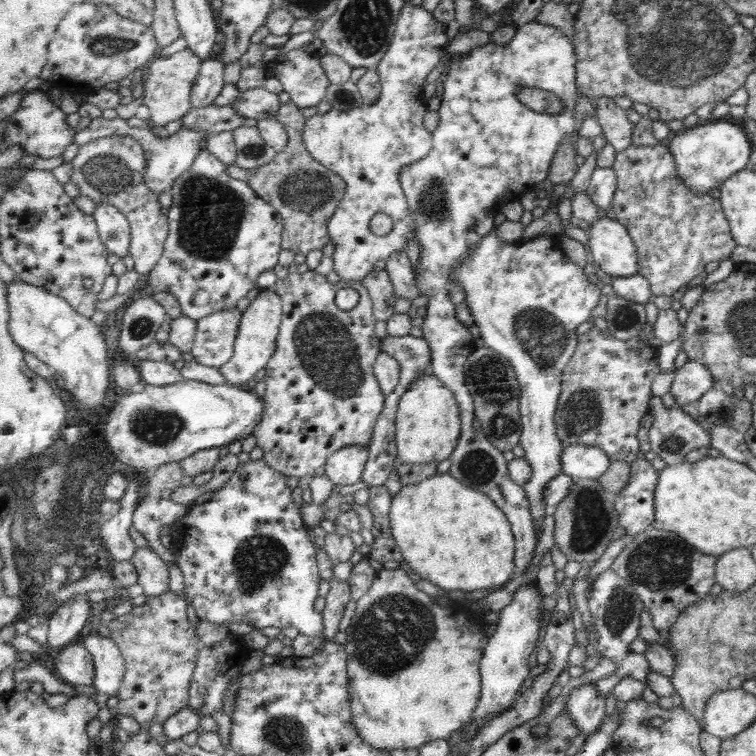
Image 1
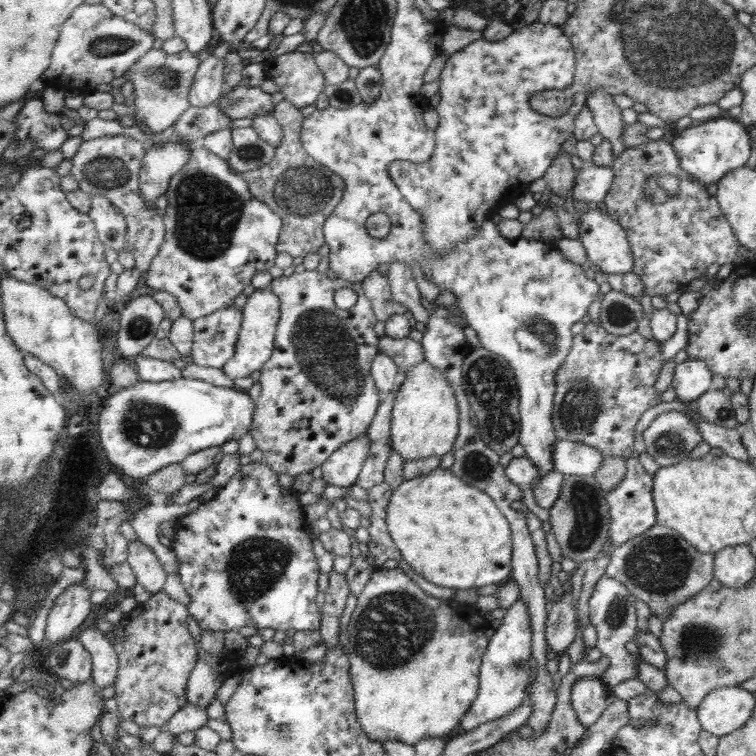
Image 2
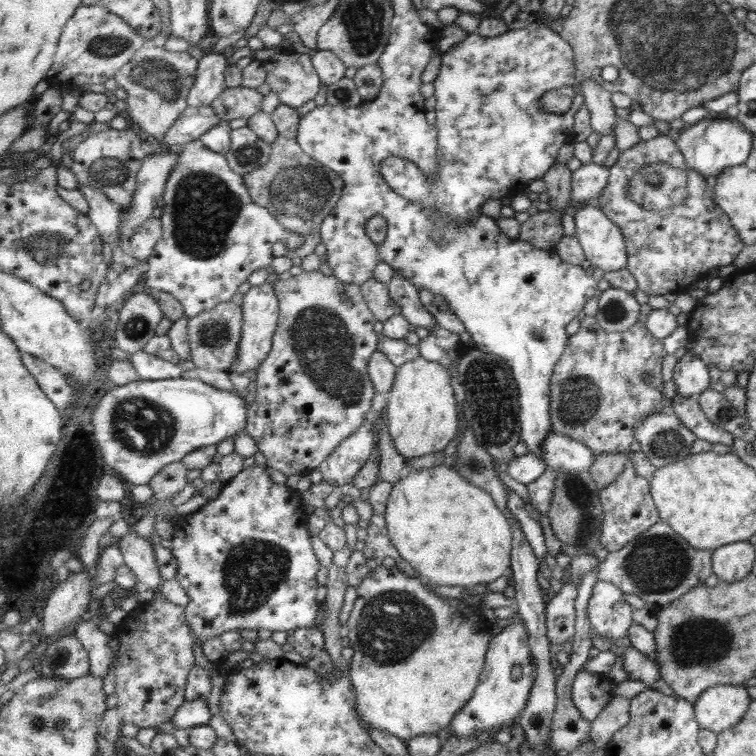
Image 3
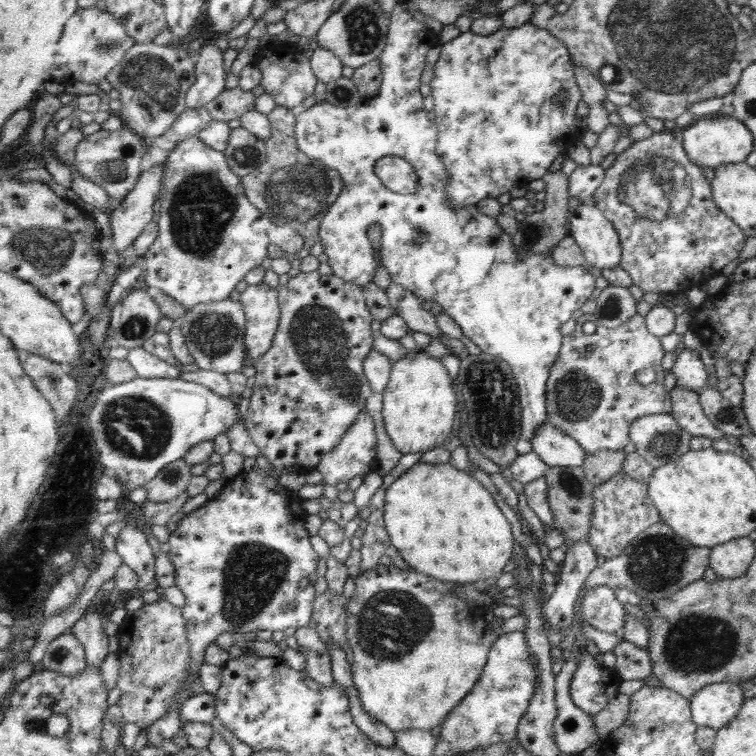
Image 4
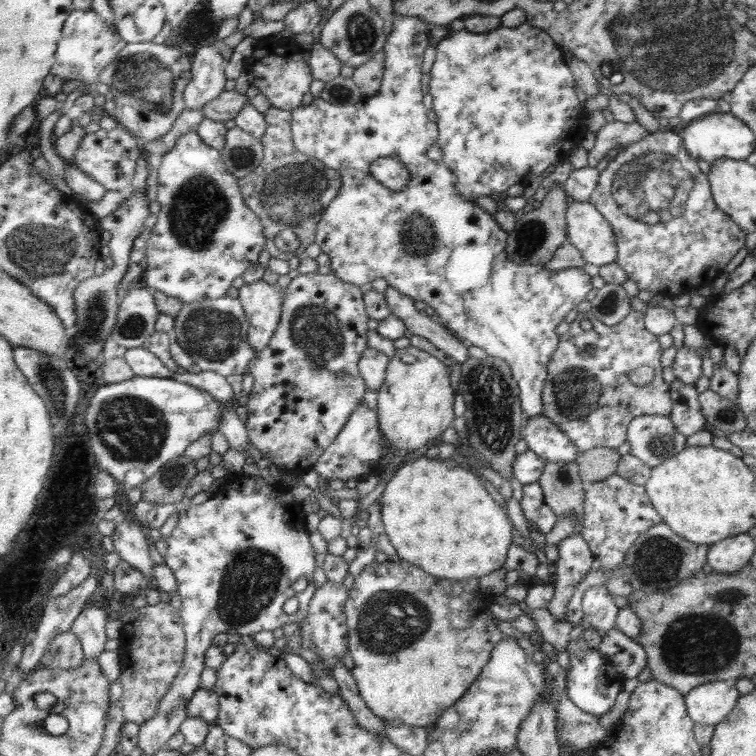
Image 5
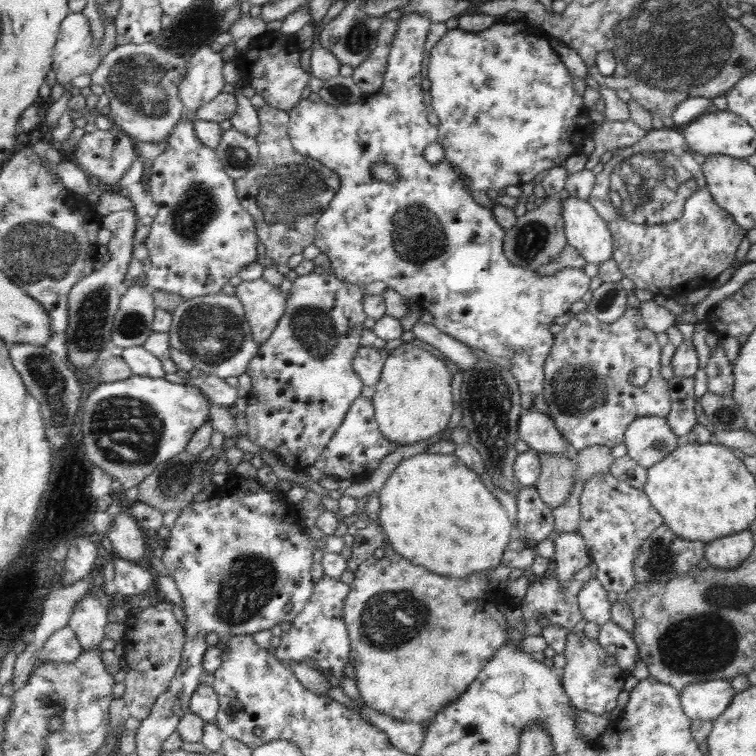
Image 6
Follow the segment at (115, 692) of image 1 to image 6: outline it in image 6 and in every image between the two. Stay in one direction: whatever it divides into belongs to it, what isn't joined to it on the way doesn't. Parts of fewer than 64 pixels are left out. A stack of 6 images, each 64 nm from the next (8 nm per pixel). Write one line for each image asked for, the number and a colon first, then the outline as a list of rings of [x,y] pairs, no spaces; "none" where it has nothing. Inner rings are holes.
2: [[[95,628],[81,630],[77,640],[93,656],[93,680],[97,688],[103,690],[107,686],[115,686],[119,680],[119,670],[123,668],[123,662],[119,662],[115,646],[105,638],[103,632]]]
3: [[[93,622],[77,624],[73,634],[79,638],[79,642],[85,646],[85,650],[91,656],[91,674],[105,678],[111,664],[117,660],[117,652],[113,652],[109,646],[111,636],[101,632],[99,626]]]
4: [[[85,614],[73,628],[73,636],[79,638],[79,642],[85,646],[87,652],[87,664],[91,668],[101,670],[107,654],[109,654],[109,636],[103,626],[101,614]]]
5: [[[87,604],[83,614],[75,620],[71,632],[75,636],[79,636],[83,650],[85,650],[85,660],[97,660],[101,656],[101,652],[105,652],[105,644],[107,644],[107,610],[101,610],[99,604]]]
6: [[[85,594],[83,600],[79,600],[75,614],[71,616],[69,628],[77,634],[81,646],[85,652],[99,650],[103,638],[105,638],[105,626],[109,624],[105,608],[101,608],[99,598],[93,594]]]

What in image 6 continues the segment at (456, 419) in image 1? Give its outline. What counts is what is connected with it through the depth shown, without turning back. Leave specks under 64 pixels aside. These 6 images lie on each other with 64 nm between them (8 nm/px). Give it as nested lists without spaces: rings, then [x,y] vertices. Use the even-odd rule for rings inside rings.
[[[403,344],[391,350],[391,356],[383,368],[381,382],[377,384],[377,394],[373,398],[383,434],[399,446],[411,446],[421,440],[439,440],[441,432],[449,426],[451,414],[455,410],[451,374],[453,372],[447,368],[445,360],[439,360],[415,344]]]

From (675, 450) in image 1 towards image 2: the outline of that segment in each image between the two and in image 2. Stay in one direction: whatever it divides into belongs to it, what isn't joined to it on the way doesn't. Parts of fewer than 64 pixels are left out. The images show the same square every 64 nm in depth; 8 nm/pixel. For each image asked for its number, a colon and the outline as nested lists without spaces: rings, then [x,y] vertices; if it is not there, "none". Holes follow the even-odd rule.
2: [[[683,412],[659,414],[643,432],[645,452],[661,466],[679,464],[689,452],[703,442],[695,424]]]

